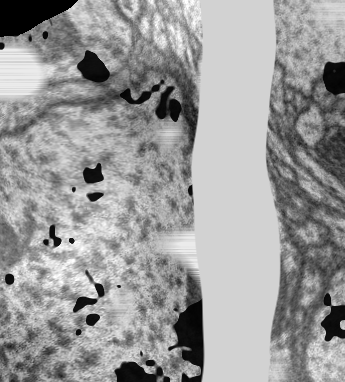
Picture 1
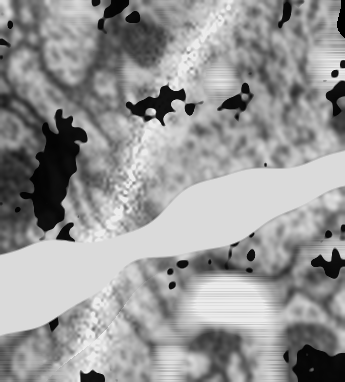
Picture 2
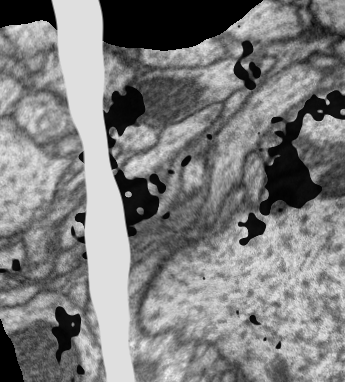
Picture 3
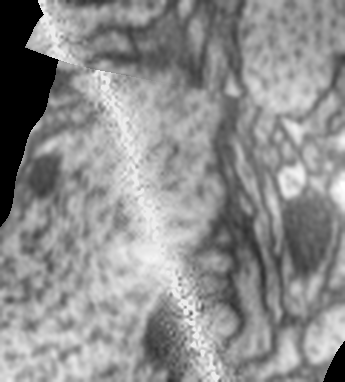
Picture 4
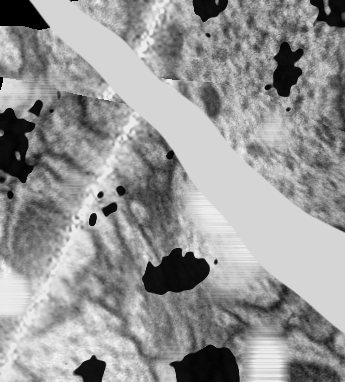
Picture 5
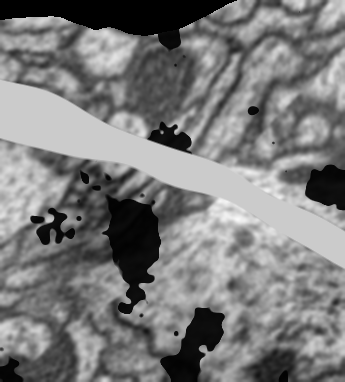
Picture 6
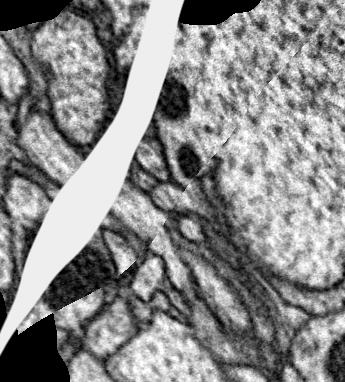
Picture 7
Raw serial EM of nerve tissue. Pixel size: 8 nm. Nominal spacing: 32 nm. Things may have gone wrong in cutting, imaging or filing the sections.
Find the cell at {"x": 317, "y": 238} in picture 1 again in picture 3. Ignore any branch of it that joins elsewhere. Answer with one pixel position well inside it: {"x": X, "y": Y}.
{"x": 253, "y": 183}

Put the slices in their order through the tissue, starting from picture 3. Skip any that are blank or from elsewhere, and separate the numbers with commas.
3, 7, 2, 5, 6, 4, 1

